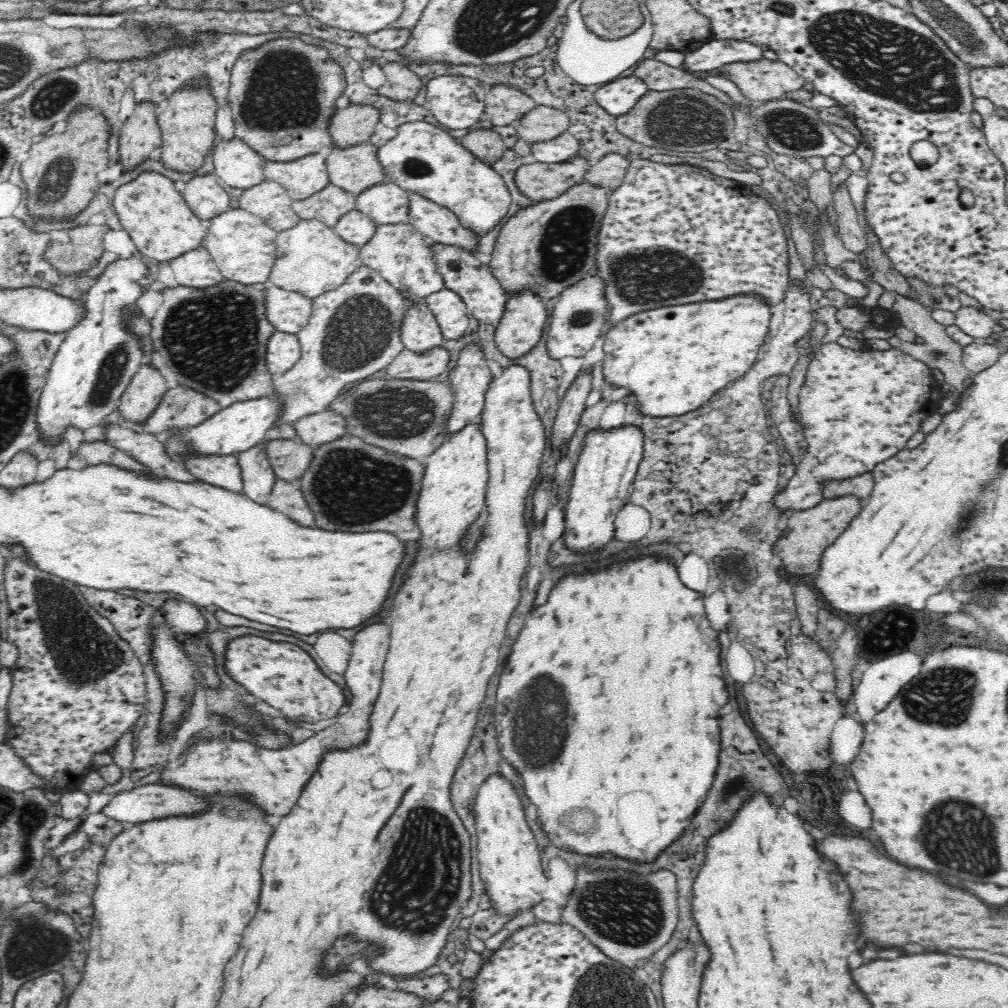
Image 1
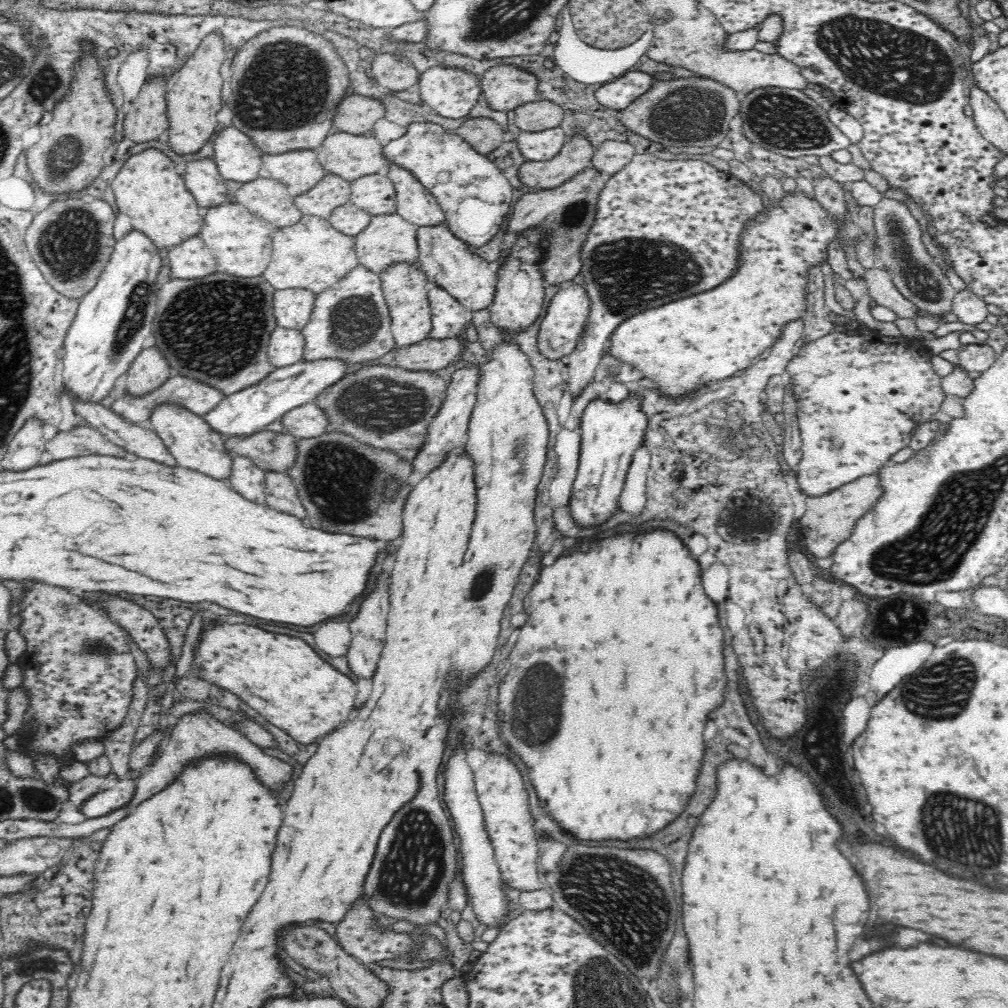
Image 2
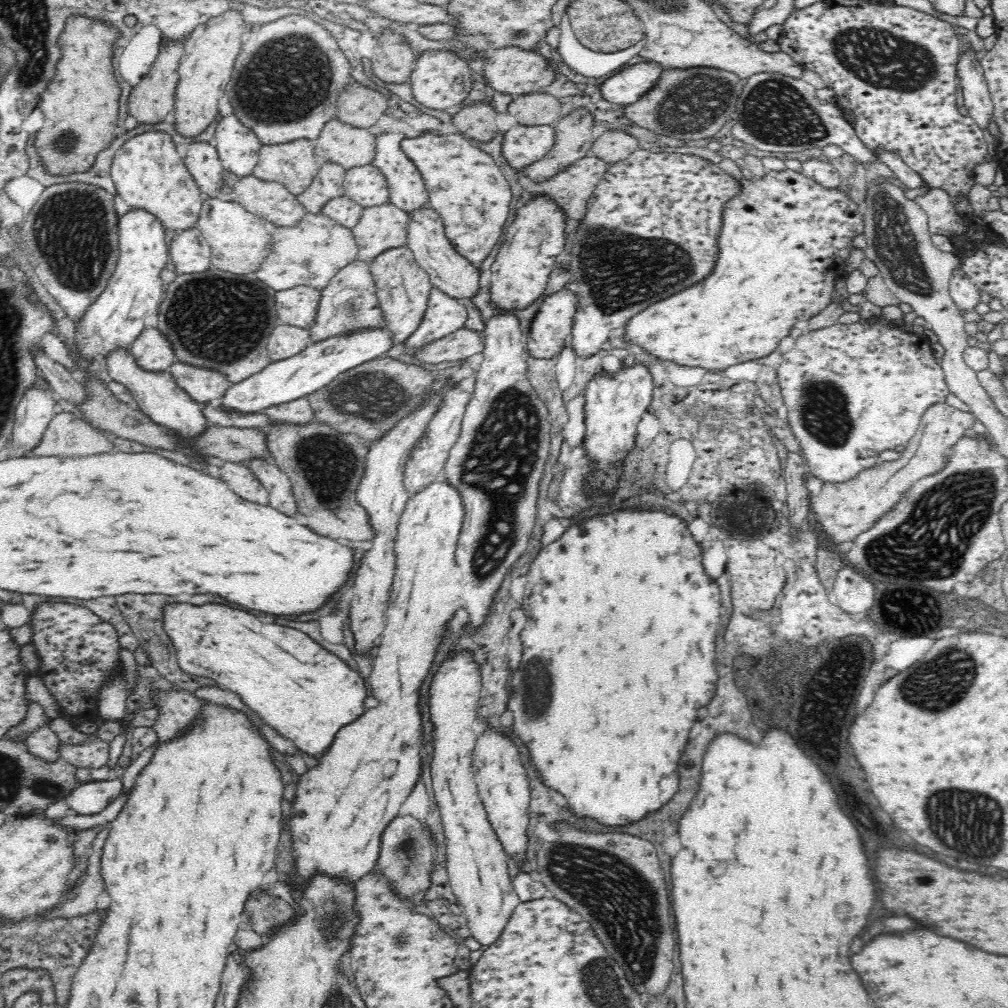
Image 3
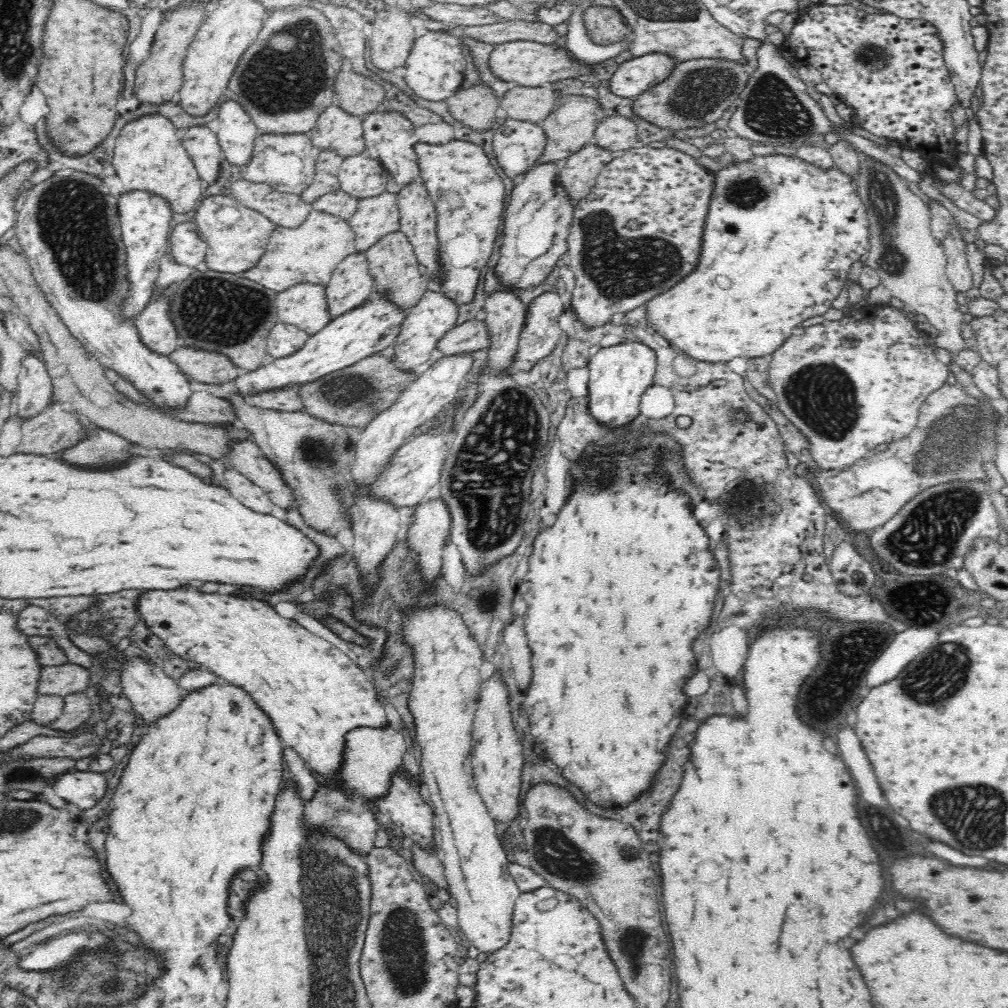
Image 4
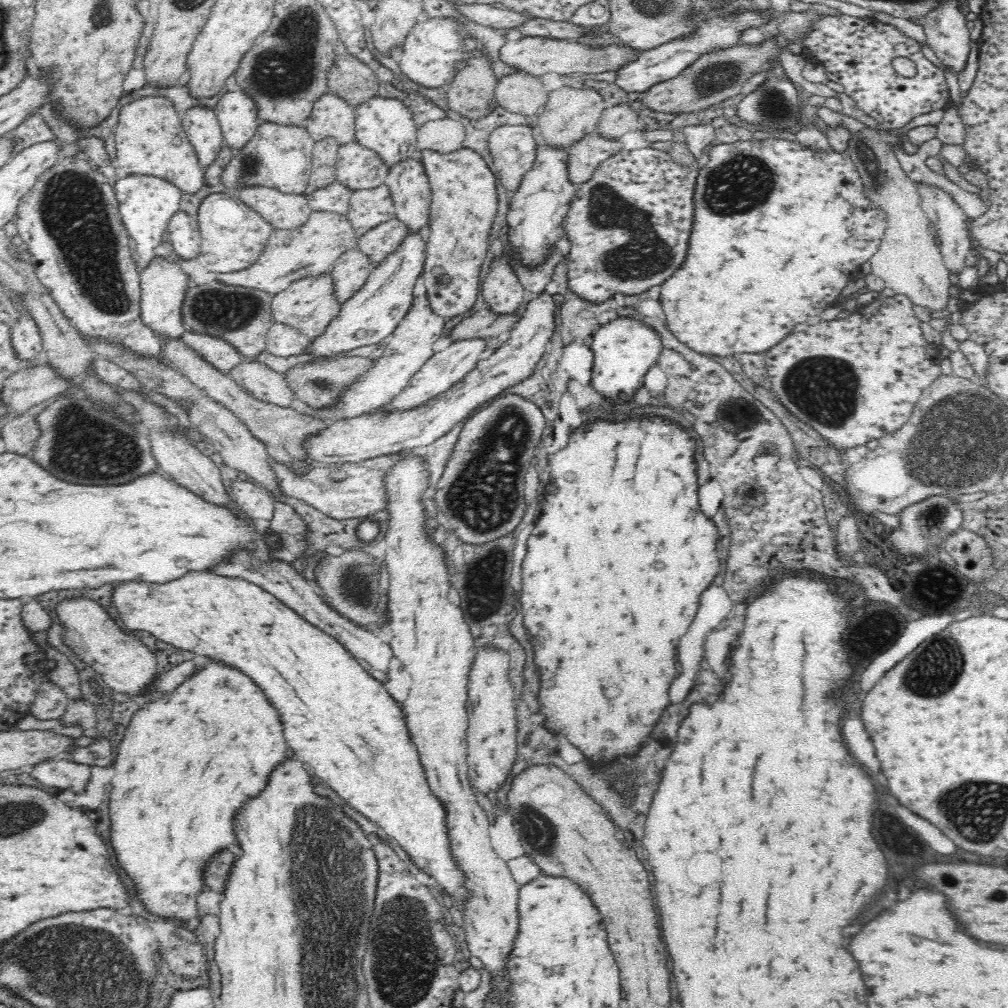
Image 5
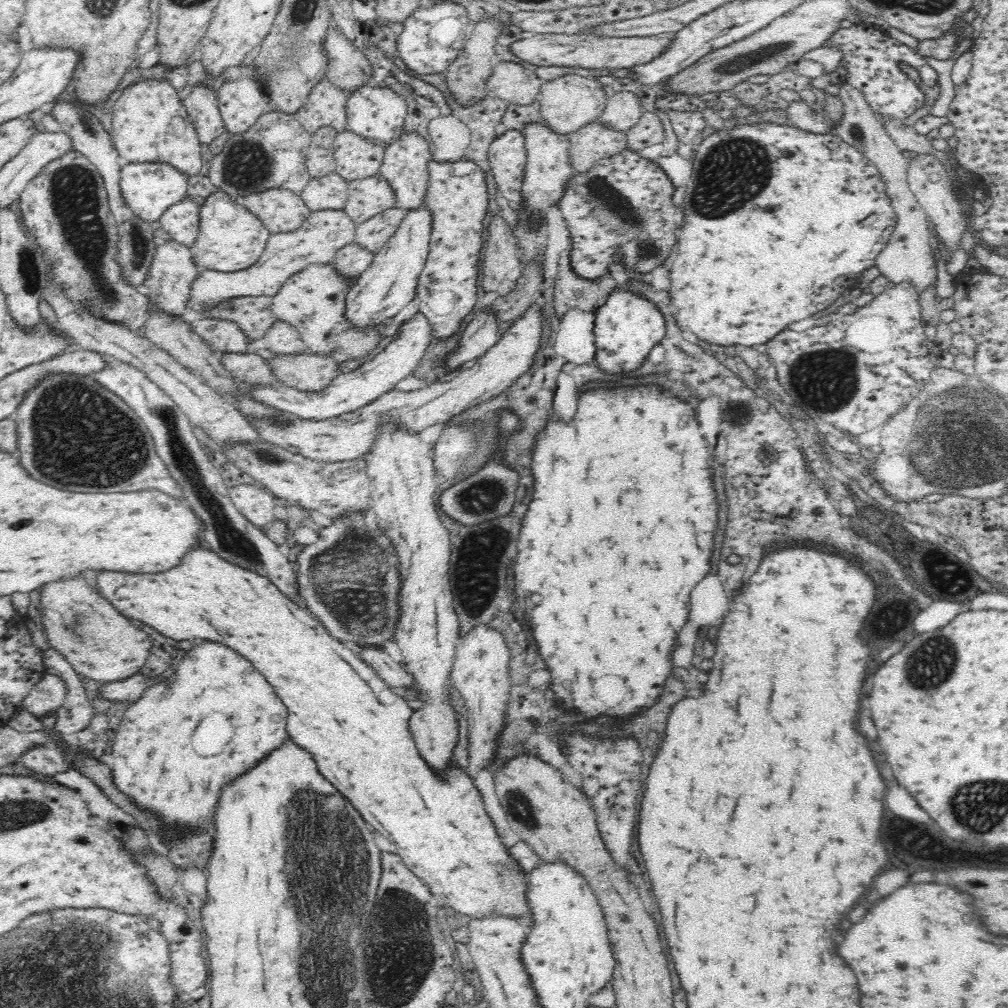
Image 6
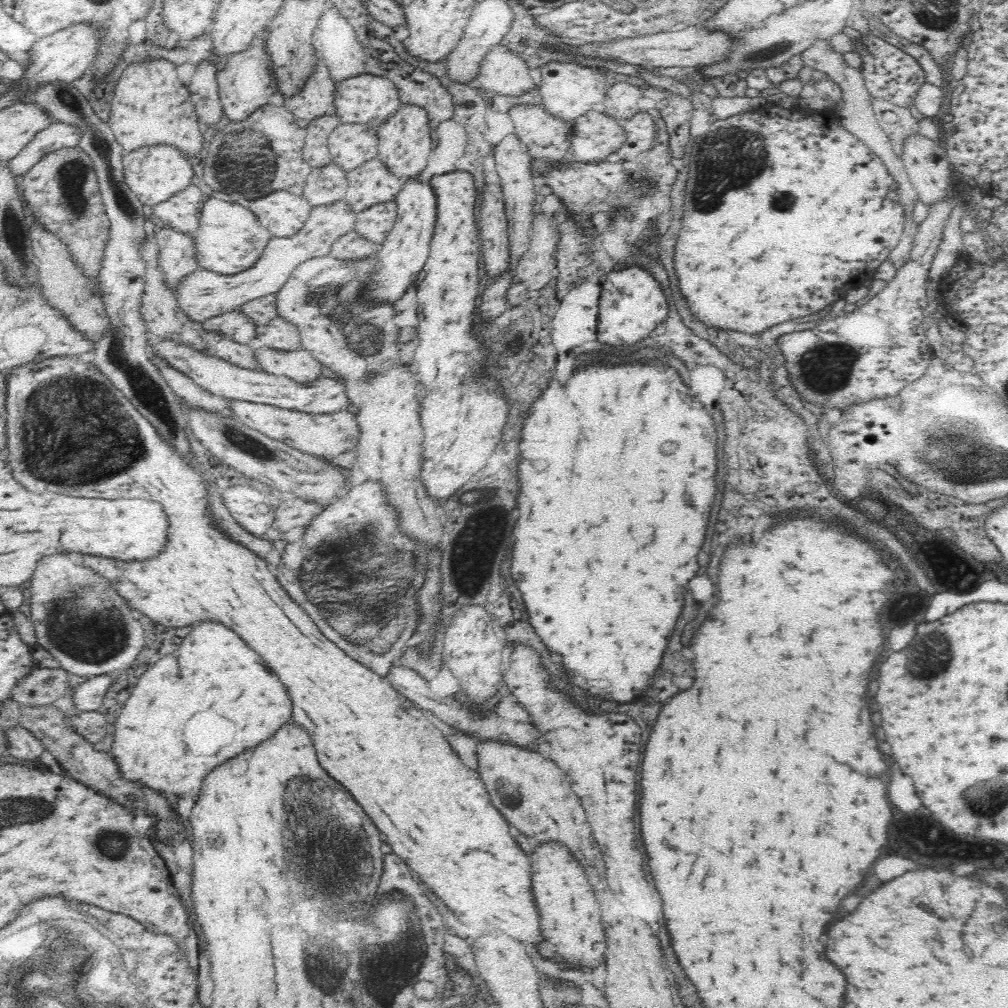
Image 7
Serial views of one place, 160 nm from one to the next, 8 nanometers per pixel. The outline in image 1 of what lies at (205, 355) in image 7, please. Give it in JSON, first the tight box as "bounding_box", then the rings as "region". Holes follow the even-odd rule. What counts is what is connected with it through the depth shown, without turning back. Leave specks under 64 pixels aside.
{"bounding_box":[424,287,470,340],"region":[[[444,287],[424,300],[434,313],[442,337],[446,340],[460,339],[470,322],[469,310],[466,308],[466,303],[462,301],[462,297],[456,294],[456,291]]]}

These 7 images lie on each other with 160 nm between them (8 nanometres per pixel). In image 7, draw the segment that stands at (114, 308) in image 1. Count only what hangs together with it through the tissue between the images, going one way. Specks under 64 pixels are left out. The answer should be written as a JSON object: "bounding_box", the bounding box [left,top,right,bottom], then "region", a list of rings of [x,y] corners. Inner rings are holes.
{"bounding_box":[123,144,199,212],"region":[[[173,144],[148,145],[135,151],[125,152],[123,171],[124,180],[132,194],[135,194],[138,200],[146,206],[148,212],[158,202],[168,200],[173,194],[199,179],[199,170],[194,166],[193,159],[184,158],[184,154]]]}

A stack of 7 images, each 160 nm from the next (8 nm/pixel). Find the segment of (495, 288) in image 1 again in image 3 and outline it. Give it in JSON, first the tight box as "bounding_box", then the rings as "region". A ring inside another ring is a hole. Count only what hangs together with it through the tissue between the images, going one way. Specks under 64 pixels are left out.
{"bounding_box":[407,205,480,298],"region":[[[429,205],[420,206],[408,212],[407,247],[413,252],[415,261],[430,277],[433,287],[452,298],[472,298],[478,292],[480,274],[478,268],[470,265],[458,254],[444,232],[440,215]]]}

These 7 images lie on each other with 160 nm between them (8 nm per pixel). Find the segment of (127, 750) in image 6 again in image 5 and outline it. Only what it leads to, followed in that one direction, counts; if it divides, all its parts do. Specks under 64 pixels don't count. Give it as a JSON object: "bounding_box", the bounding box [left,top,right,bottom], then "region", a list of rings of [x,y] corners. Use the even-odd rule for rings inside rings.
{"bounding_box":[109,660,286,929],"region":[[[208,660],[204,666],[200,665],[198,670],[194,670],[180,686],[166,693],[155,694],[155,697],[148,697],[141,701],[138,710],[130,718],[128,726],[123,728],[124,737],[117,746],[117,754],[113,762],[115,774],[112,779],[112,790],[110,790],[109,815],[111,820],[110,844],[114,846],[116,858],[122,866],[122,870],[132,878],[136,884],[136,890],[140,894],[140,900],[146,904],[146,908],[158,914],[185,921],[189,929],[198,924],[201,918],[198,916],[198,907],[196,907],[196,894],[204,888],[204,879],[202,879],[202,868],[204,864],[222,848],[230,846],[238,847],[234,827],[232,827],[232,816],[238,812],[238,808],[252,796],[256,796],[268,782],[268,774],[274,770],[278,762],[286,758],[286,742],[282,736],[282,722],[278,710],[264,698],[264,692],[250,680],[246,674],[240,674],[240,670],[234,670],[222,662]]]}

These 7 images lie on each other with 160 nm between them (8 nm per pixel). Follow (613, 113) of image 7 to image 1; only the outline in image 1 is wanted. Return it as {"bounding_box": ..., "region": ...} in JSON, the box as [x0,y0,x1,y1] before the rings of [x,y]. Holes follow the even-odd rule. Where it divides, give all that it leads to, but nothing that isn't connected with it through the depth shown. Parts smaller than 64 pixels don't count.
{"bounding_box":[585,152,630,193],"region":[[[610,152],[602,156],[596,164],[588,169],[585,180],[604,187],[608,193],[620,186],[626,174],[630,158],[617,152]]]}

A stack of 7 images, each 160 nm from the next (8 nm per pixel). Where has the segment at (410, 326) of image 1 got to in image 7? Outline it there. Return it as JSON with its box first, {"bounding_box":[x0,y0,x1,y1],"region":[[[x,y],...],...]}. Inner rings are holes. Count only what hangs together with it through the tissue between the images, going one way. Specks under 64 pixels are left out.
{"bounding_box":[354,201,397,246],"region":[[[384,201],[373,206],[374,208],[368,208],[366,212],[362,210],[360,214],[356,214],[354,230],[381,246],[396,222],[397,204],[395,201]]]}

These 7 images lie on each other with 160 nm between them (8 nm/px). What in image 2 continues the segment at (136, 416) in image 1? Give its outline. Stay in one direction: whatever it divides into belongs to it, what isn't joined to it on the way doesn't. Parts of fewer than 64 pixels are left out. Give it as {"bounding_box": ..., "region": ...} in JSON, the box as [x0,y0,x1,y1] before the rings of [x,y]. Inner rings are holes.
{"bounding_box":[126,345,171,396],"region":[[[155,345],[142,348],[126,372],[126,391],[137,396],[152,392],[171,375],[170,363]]]}

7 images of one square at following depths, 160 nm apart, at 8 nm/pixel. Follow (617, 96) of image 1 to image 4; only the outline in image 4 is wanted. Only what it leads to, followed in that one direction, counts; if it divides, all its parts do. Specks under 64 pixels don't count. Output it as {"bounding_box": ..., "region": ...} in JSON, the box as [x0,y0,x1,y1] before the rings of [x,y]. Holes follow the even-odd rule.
{"bounding_box":[610,52,678,97],"region":[[[652,52],[619,64],[610,80],[610,90],[616,96],[637,97],[670,76],[678,64],[675,58],[663,52]]]}

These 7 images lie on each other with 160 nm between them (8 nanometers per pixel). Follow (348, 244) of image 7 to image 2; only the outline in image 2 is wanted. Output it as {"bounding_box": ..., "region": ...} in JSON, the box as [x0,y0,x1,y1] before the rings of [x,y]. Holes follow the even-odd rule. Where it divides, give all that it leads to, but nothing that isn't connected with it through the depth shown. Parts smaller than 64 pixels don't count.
{"bounding_box":[301,264,395,366],"region":[[[359,264],[335,285],[317,294],[308,324],[301,331],[305,338],[305,360],[341,358],[352,366],[372,362],[390,352],[395,342],[378,273]]]}

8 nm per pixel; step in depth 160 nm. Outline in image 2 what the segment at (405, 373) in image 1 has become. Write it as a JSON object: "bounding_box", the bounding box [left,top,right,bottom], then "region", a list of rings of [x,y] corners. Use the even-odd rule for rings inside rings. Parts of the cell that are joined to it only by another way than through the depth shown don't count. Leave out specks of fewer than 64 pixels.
{"bounding_box":[394,338,467,370],"region":[[[464,338],[424,339],[401,346],[394,354],[394,363],[408,370],[445,369],[467,349]]]}

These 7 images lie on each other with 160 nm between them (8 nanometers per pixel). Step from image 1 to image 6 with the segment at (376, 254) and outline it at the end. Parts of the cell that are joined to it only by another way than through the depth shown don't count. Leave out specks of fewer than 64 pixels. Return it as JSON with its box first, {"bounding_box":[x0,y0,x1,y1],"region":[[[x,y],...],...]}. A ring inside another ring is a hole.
{"bounding_box":[346,172,396,222],"region":[[[380,172],[370,178],[352,180],[350,196],[346,202],[346,214],[354,222],[364,222],[370,217],[396,206],[395,190]]]}

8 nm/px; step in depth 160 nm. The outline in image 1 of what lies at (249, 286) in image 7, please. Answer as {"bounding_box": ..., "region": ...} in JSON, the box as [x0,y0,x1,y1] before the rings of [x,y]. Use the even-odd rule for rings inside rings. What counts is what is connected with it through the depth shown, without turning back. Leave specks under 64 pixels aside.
{"bounding_box":[268,218,363,299],"region":[[[317,218],[300,219],[296,226],[276,235],[276,258],[268,276],[268,286],[299,292],[315,299],[344,284],[350,274],[363,265],[359,246],[344,241],[333,227],[326,226]]]}

